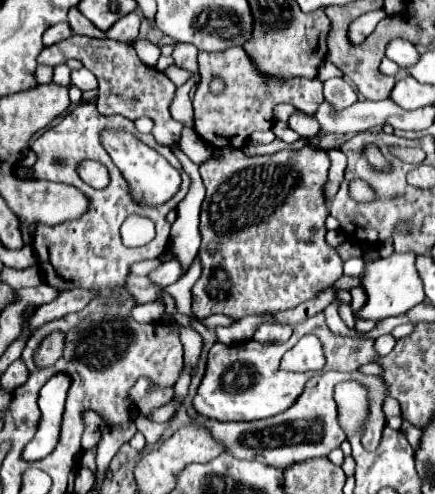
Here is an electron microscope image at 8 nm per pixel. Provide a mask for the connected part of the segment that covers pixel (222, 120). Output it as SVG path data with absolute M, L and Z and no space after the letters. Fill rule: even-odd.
M230 47L218 53L198 53L202 81L194 93L194 131L212 147L234 147L242 149L256 129L272 127L272 109L278 103L290 103L294 107L308 107L314 113L324 101L322 83L318 79L276 79L274 75L264 75L242 47ZM214 77L224 81L224 91L220 95L210 93L210 83Z

